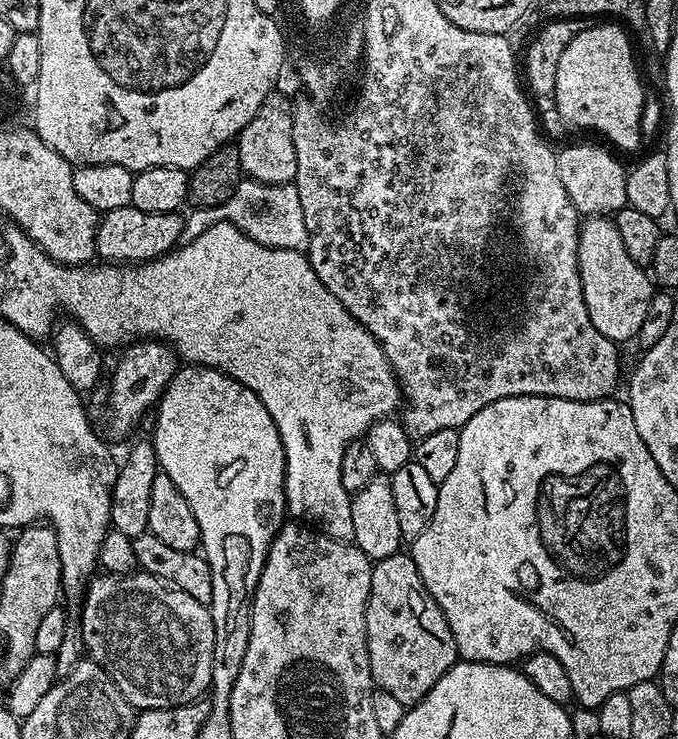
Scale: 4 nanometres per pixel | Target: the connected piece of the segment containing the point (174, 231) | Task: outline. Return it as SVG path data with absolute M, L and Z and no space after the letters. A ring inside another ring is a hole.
M127 204L101 215L96 231L96 256L101 261L117 266L125 262L156 260L159 256L166 256L173 251L181 243L183 234L184 216L180 212L146 214L146 210L138 210Z

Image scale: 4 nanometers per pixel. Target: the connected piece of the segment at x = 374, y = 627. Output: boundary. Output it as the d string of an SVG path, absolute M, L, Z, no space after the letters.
M401 550L389 557L375 561L370 578L370 594L366 606L366 642L370 654L370 670L372 683L376 688L386 690L386 694L398 698L406 706L418 703L424 695L458 663L458 653L454 634L450 634L450 626L434 598L426 590L422 582L422 574L418 574L418 566L414 566L411 555Z

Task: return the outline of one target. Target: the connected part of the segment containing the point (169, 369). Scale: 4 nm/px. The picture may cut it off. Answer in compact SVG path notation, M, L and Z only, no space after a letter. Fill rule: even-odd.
M141 338L133 340L123 349L112 372L112 385L108 388L108 428L116 436L124 436L150 409L159 404L168 383L178 371L176 349L163 340Z

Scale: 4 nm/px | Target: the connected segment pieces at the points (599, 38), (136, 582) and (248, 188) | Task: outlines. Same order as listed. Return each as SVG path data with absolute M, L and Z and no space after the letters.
M596 22L585 26L578 38L570 41L558 62L558 78L554 101L560 116L569 120L576 128L589 128L592 132L601 132L609 145L617 144L624 152L632 152L640 144L640 119L644 116L644 84L640 81L640 72L636 69L636 56L632 53L632 44L625 29L616 22Z
M129 572L126 576L93 575L82 601L80 612L80 643L87 659L93 660L122 690L133 709L177 708L194 704L212 687L210 666L214 666L216 631L209 605L182 594L149 572Z
M251 178L241 179L222 209L223 219L238 226L254 242L271 248L307 249L306 218L302 218L302 202L295 183L263 184Z

